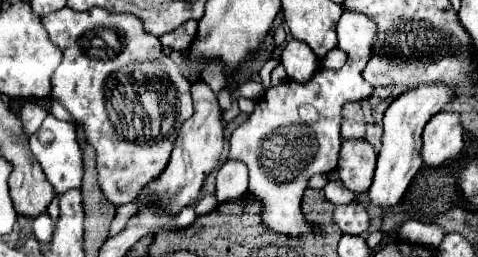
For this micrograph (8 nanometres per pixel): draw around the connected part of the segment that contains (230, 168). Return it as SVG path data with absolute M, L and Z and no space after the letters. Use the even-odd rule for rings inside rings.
M226 160L216 176L216 198L226 202L240 198L248 190L248 168L240 160Z

